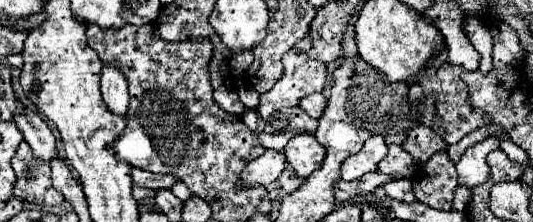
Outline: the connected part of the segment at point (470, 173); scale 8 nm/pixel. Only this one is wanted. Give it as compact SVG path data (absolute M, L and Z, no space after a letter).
M495 136L485 138L483 142L477 142L469 146L469 150L461 156L457 162L457 174L459 174L459 184L465 184L469 188L479 186L489 180L489 166L485 162L487 154L491 150L499 148L499 140Z

